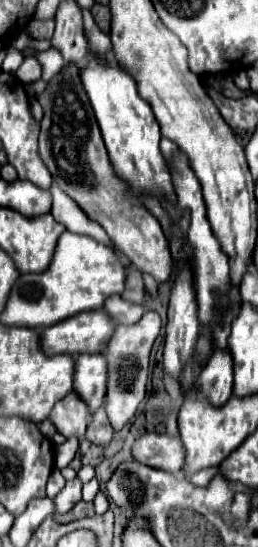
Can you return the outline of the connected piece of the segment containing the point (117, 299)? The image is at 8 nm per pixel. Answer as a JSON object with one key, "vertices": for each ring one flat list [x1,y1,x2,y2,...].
{"vertices":[[109,296,105,300,103,310,109,312,109,316,115,322,121,322,121,324,135,324,135,320,139,320,145,312,139,304,131,304,131,302,123,300,121,296]]}

